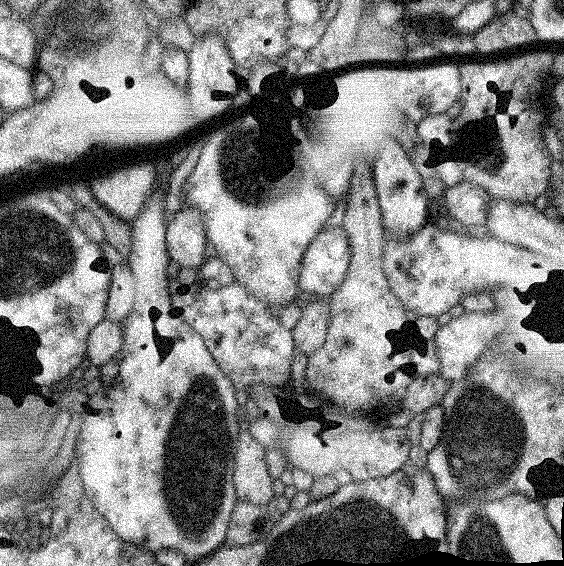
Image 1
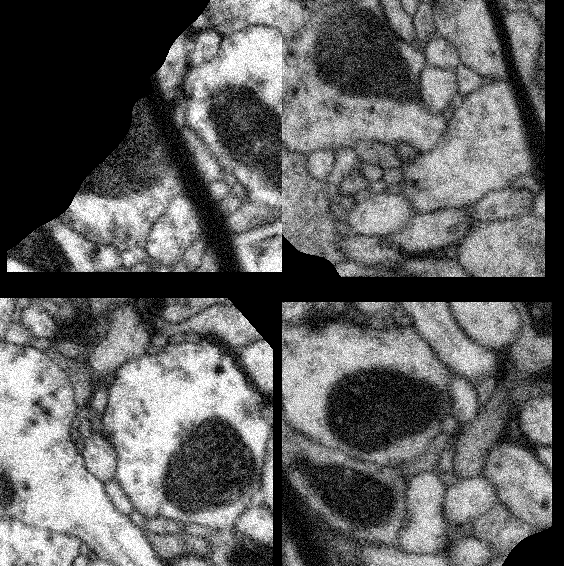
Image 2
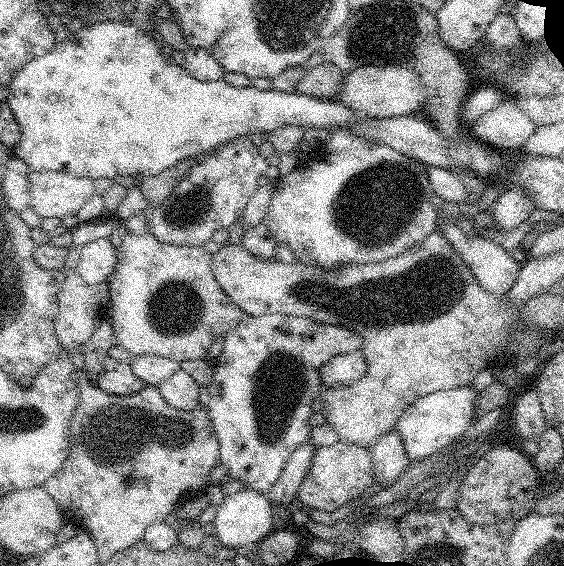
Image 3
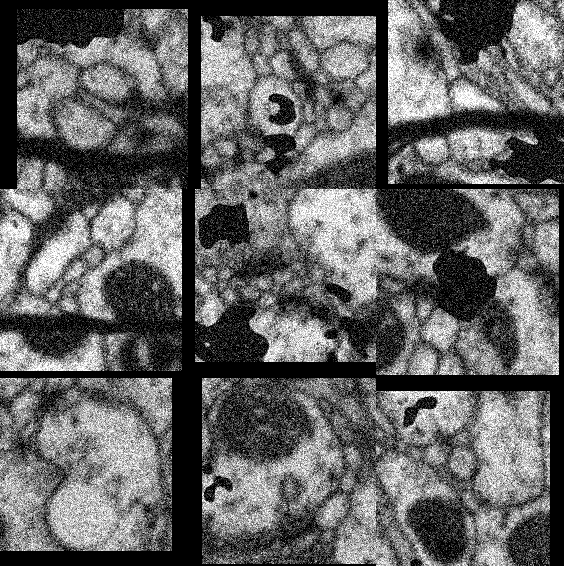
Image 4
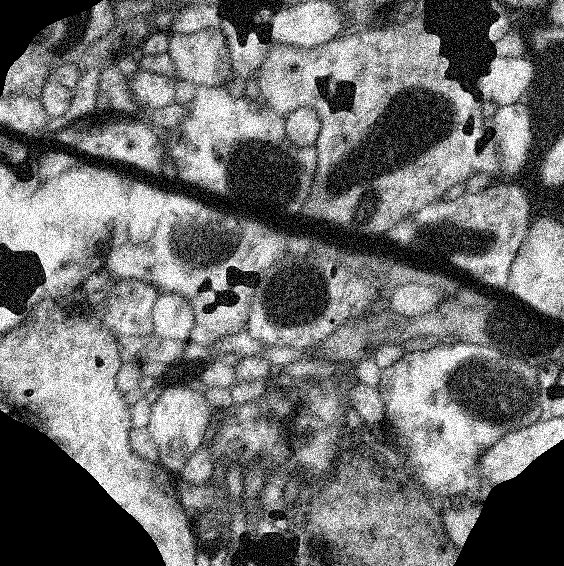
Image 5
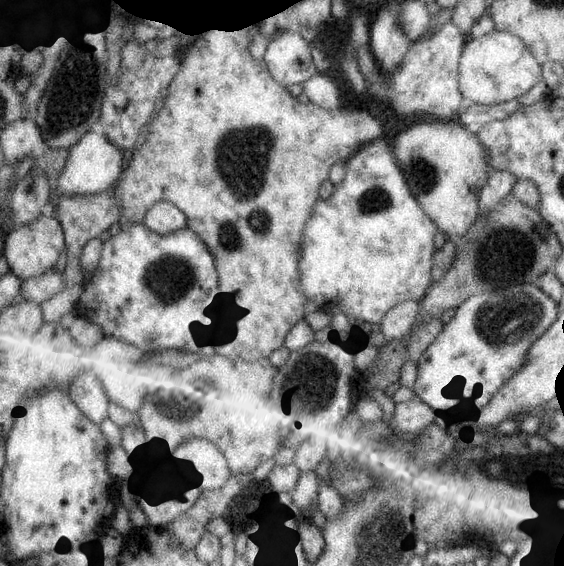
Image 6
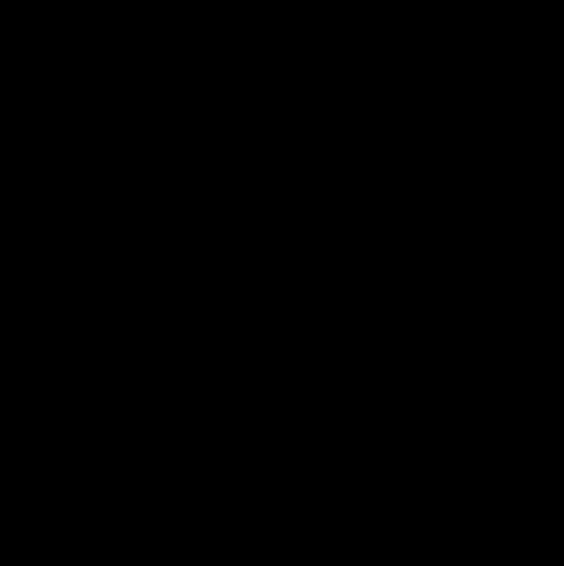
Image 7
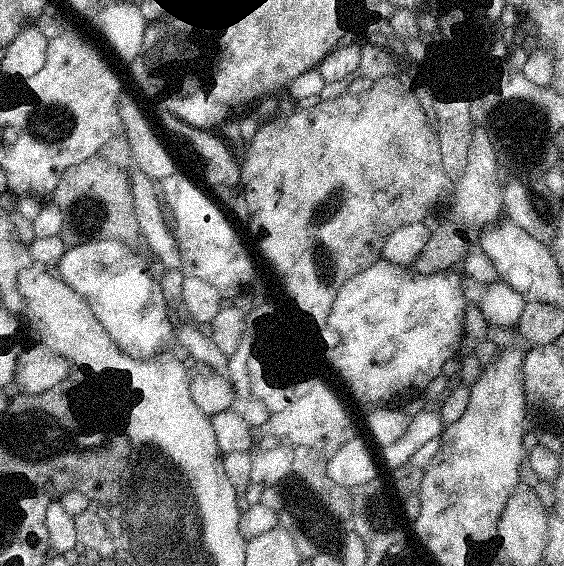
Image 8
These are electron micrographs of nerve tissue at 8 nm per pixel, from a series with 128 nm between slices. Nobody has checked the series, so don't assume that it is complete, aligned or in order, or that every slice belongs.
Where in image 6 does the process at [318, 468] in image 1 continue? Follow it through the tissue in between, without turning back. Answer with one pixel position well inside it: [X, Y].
[199, 462]

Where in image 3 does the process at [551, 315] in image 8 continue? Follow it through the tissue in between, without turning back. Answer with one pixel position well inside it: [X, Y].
[337, 475]

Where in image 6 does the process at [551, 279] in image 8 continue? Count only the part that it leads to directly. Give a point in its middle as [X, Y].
[92, 165]

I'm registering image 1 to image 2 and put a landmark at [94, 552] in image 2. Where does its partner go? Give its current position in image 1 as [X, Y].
[171, 275]

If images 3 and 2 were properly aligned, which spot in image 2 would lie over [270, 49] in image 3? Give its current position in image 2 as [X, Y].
[158, 490]

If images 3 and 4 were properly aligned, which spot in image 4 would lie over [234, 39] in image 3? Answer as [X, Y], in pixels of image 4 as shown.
[302, 478]

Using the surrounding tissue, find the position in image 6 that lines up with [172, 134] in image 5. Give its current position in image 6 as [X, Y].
[69, 313]

